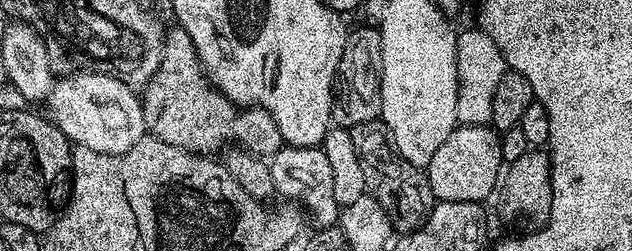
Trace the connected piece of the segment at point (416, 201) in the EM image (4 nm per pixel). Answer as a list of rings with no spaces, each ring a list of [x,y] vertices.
[[[381,120],[357,124],[350,127],[350,132],[353,136],[353,148],[357,148],[361,169],[365,172],[365,184],[371,197],[382,204],[391,218],[392,227],[400,235],[413,232],[426,220],[437,201],[431,194],[426,173],[395,153],[391,134]]]

